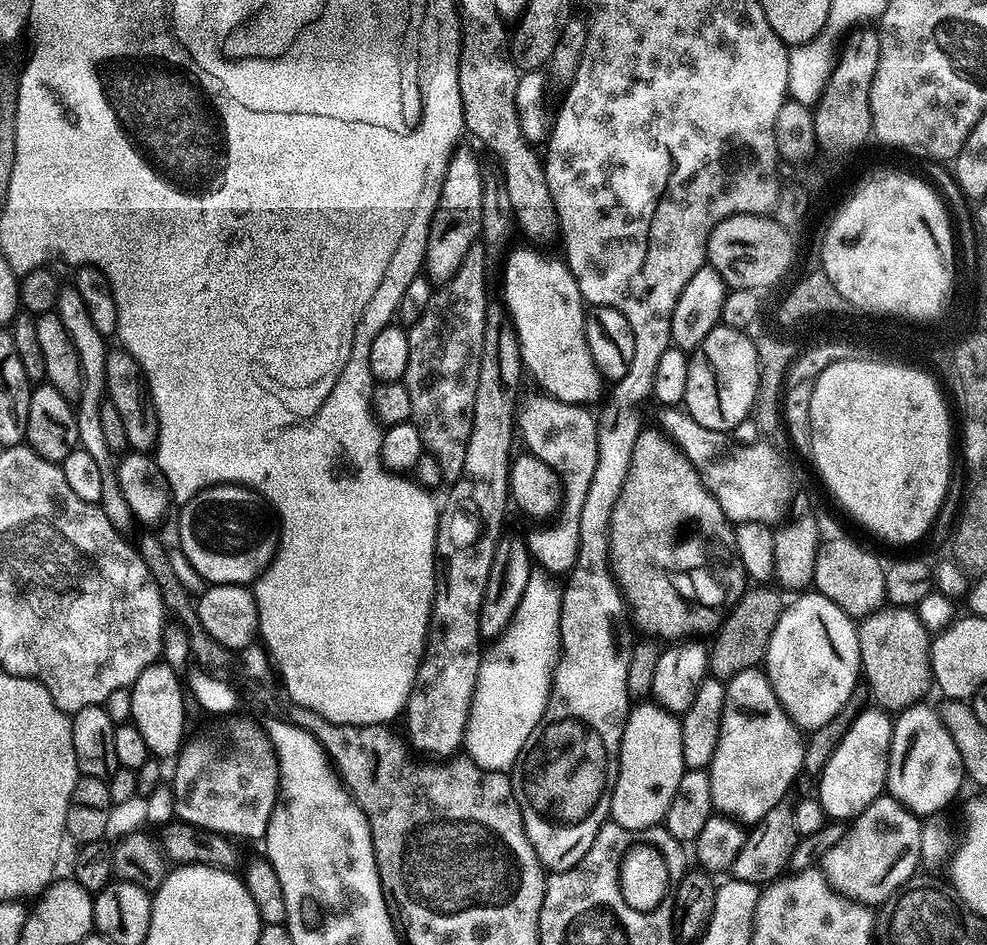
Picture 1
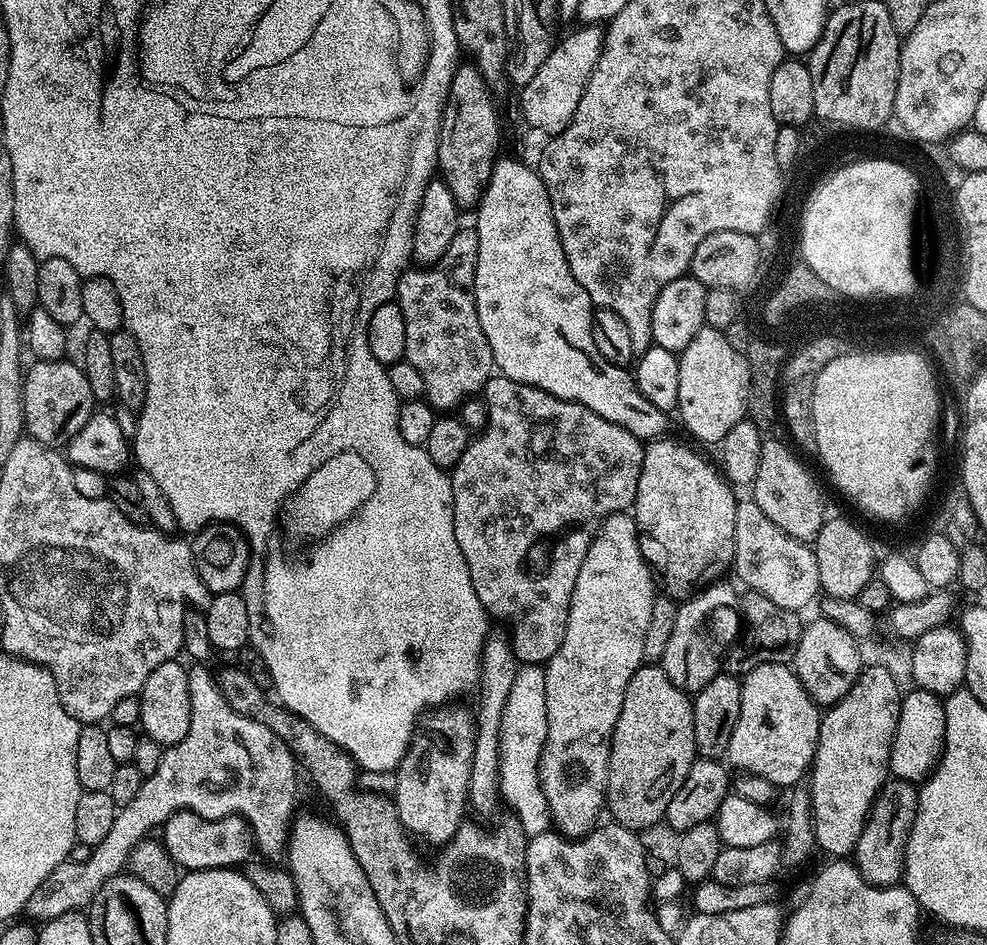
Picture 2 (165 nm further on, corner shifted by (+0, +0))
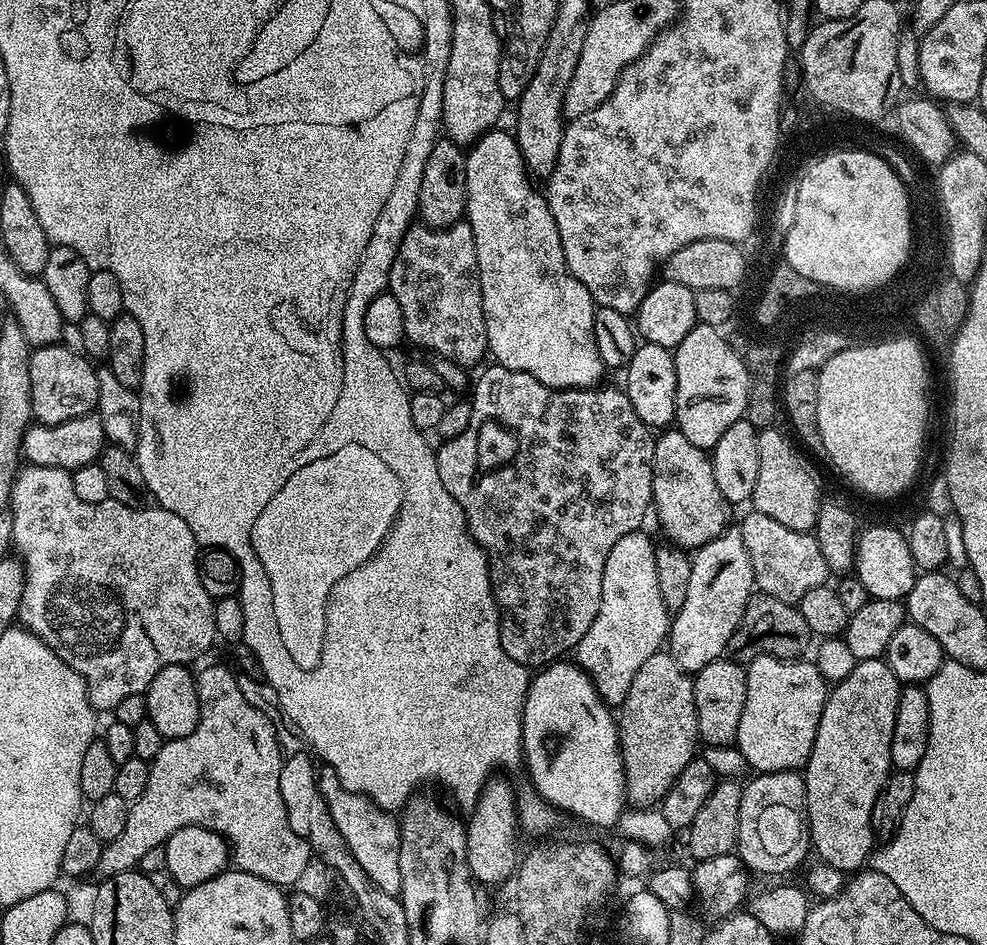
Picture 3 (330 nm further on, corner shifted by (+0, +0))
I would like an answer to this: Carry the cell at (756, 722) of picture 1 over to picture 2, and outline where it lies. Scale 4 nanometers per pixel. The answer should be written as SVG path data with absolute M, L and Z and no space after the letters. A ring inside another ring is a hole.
M759 664L754 666L754 670L745 672L740 680L740 693L742 694L742 706L738 710L738 722L734 722L734 734L730 734L730 746L728 747L728 755L726 757L727 763L733 769L741 768L741 773L757 776L758 778L766 778L766 782L777 786L796 786L801 783L800 780L805 779L806 773L812 767L812 759L816 756L816 747L818 746L818 738L820 737L820 718L822 715L821 709L818 707L816 701L810 698L810 694L802 686L802 682L797 678L795 671L788 664Z

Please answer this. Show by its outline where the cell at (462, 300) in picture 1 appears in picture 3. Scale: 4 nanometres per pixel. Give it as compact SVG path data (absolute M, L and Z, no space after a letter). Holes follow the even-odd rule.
M462 219L449 228L430 228L423 222L413 223L402 238L402 246L398 246L398 258L394 258L394 266L390 266L387 291L398 298L398 306L402 306L404 334L409 345L417 344L432 352L433 357L441 356L465 366L473 366L483 356L489 355L478 254L474 246L474 230L467 219Z

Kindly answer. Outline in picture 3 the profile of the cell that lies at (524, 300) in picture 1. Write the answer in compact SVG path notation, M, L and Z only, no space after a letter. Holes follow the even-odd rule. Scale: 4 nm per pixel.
M500 131L479 136L464 158L468 191L466 219L474 230L488 351L491 359L503 368L530 374L530 378L538 378L538 382L551 388L595 388L606 375L594 342L597 305L593 304L586 286L582 286L566 266L554 214L550 214L547 199L532 189L533 181L526 171L524 155L516 145L515 135L511 131Z

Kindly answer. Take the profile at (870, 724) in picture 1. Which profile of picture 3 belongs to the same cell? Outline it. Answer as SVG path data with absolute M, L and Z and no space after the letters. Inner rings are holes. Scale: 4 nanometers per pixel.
M883 659L862 660L829 691L818 722L812 753L802 769L804 807L811 847L823 863L845 874L855 874L869 863L874 851L872 811L874 802L893 771L890 742L894 738L894 718L898 714L901 682Z

